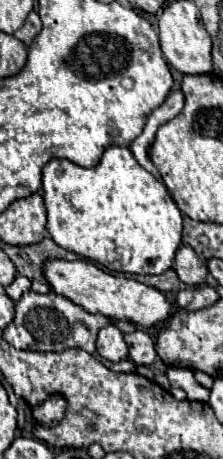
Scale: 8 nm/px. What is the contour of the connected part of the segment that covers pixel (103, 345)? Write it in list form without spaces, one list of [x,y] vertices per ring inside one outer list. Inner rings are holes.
[[[112,323],[100,329],[96,347],[98,347],[98,353],[110,361],[120,361],[128,357],[128,345],[124,343],[122,331]]]

